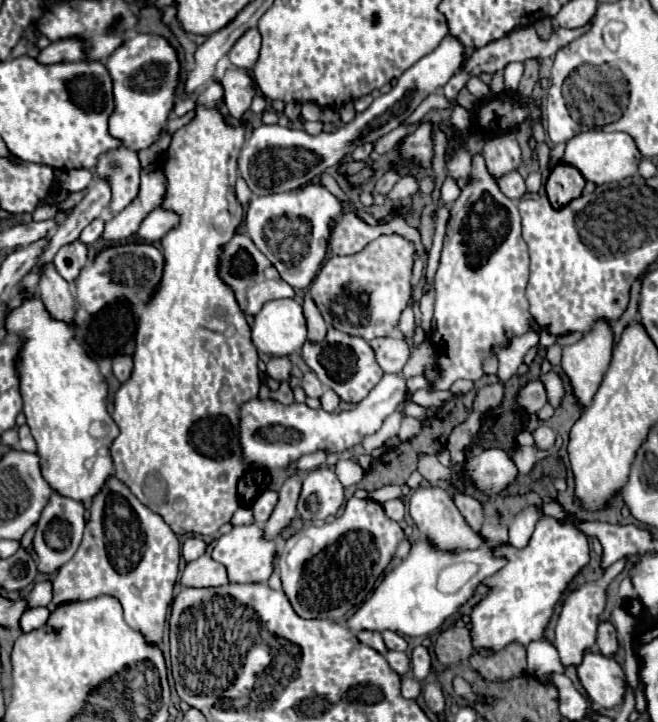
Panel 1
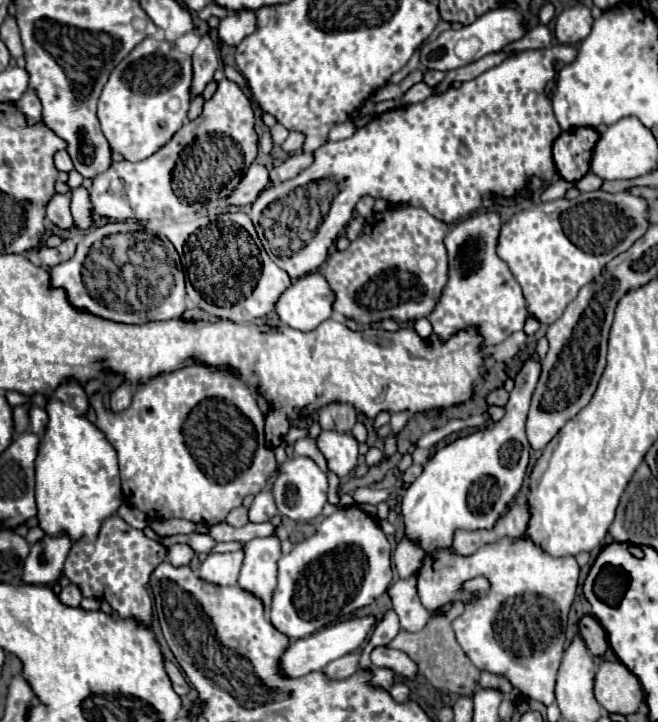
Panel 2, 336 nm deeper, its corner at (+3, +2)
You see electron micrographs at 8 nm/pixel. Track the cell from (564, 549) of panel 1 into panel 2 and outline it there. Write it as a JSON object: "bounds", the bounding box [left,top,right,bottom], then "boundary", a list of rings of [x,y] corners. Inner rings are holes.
{"bounds":[418,536,580,706],"boundary":[[[516,536],[516,538],[500,538],[492,544],[486,544],[478,548],[470,556],[460,556],[452,552],[450,548],[428,552],[422,560],[422,566],[418,570],[418,594],[426,610],[440,608],[444,604],[450,604],[452,600],[464,604],[464,612],[452,622],[454,634],[470,662],[478,670],[488,670],[492,674],[504,674],[514,688],[518,688],[524,696],[534,698],[546,706],[554,704],[554,686],[556,686],[556,674],[564,652],[566,642],[566,618],[578,588],[578,576],[580,566],[574,556],[562,556],[554,558],[546,554],[538,544],[534,544],[528,536]],[[472,578],[486,578],[490,582],[490,590],[484,596],[478,596],[474,592],[468,592],[462,584]]]}

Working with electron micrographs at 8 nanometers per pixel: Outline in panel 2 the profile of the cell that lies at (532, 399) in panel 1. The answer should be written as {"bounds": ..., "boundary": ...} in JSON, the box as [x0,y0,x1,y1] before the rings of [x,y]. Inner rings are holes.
{"bounds":[400,356,540,552],"boundary":[[[532,356],[516,376],[516,384],[514,384],[514,388],[510,392],[510,400],[506,404],[506,416],[500,422],[488,424],[484,430],[478,430],[466,438],[458,438],[456,442],[440,448],[424,464],[424,472],[402,494],[400,506],[402,506],[402,516],[406,522],[406,536],[410,540],[418,540],[424,552],[432,552],[438,548],[450,548],[454,530],[458,530],[458,528],[462,528],[462,530],[492,530],[496,526],[496,520],[508,508],[510,500],[522,488],[526,468],[528,468],[528,452],[530,452],[524,424],[528,418],[530,396],[536,388],[538,374],[540,374],[540,362],[536,360],[536,356]]]}

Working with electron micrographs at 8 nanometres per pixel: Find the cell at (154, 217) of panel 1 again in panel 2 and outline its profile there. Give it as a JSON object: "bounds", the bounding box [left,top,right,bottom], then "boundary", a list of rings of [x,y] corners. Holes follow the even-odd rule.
{"bounds":[226,164,268,206],"boundary":[[[252,164],[244,178],[238,182],[238,186],[226,196],[226,202],[230,206],[246,206],[252,204],[258,194],[266,188],[268,184],[268,170],[260,164]]]}

